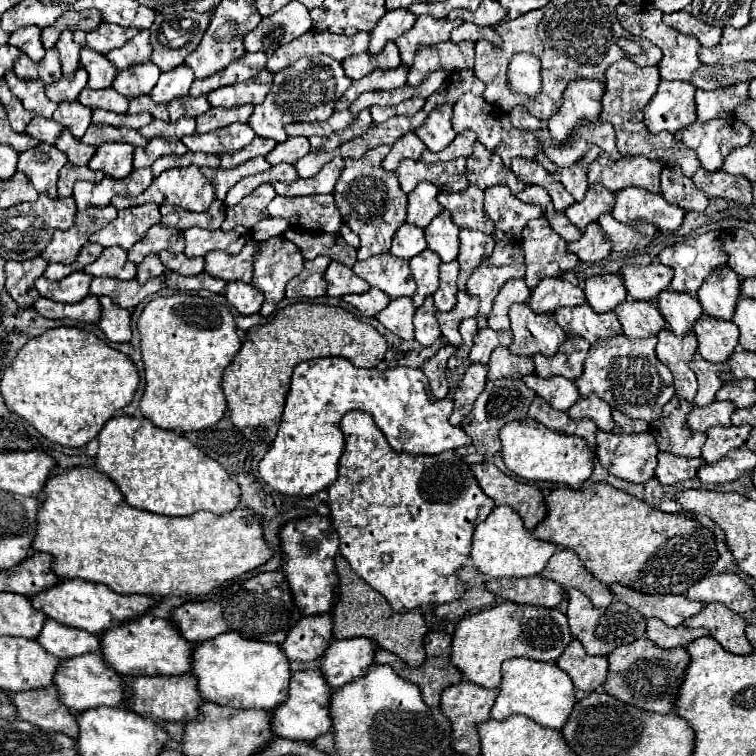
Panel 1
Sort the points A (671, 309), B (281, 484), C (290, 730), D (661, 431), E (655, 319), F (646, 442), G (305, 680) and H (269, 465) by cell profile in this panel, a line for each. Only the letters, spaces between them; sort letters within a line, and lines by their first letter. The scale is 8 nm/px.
A
B H
C G
D
E
F

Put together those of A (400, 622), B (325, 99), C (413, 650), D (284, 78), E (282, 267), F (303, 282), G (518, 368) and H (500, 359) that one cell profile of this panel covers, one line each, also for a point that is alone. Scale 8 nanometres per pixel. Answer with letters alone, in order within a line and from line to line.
A C
B D
E
F
G H

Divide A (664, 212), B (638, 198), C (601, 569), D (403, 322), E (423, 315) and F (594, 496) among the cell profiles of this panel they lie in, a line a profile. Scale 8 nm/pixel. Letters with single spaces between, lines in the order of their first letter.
A B
C F
D
E

